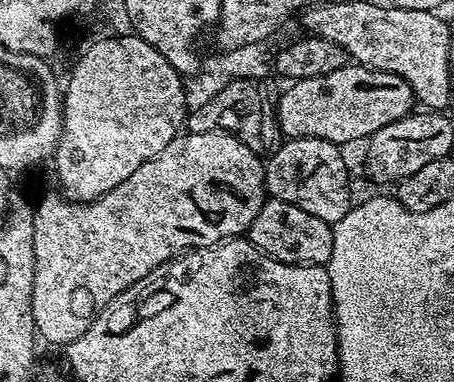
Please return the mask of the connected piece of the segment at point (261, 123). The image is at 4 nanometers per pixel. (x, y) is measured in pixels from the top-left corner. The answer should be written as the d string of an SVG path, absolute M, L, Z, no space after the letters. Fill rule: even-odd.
M233 79L224 83L206 104L190 109L185 121L187 132L205 134L206 132L227 132L235 136L249 150L267 154L280 143L279 117L277 104L267 93L266 83L259 80Z

